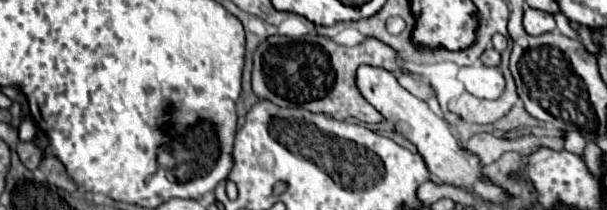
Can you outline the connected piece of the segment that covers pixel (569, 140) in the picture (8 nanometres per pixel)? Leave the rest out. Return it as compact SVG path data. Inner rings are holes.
M571 131L565 135L565 149L567 151L583 155L583 147L585 147L585 139L583 139L583 135L579 135L579 131Z

